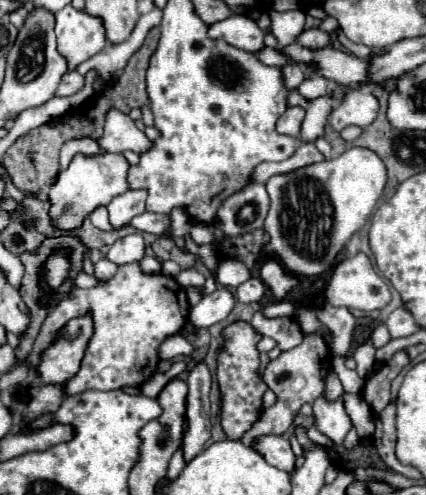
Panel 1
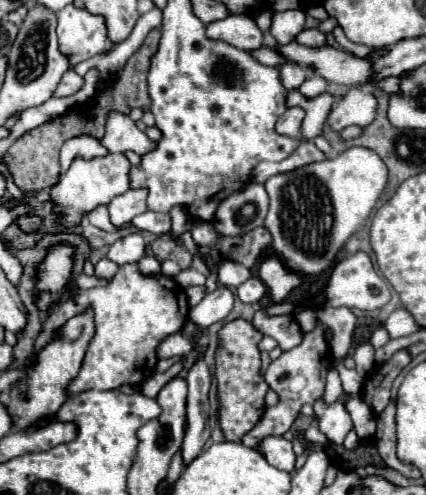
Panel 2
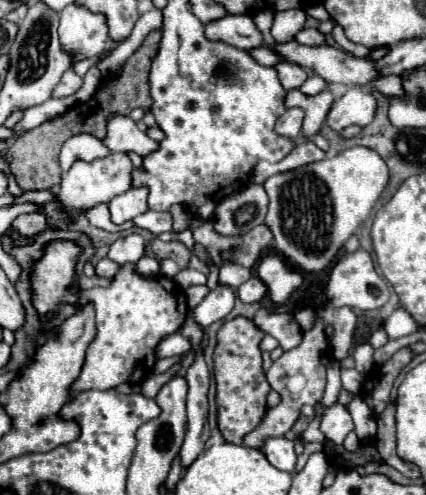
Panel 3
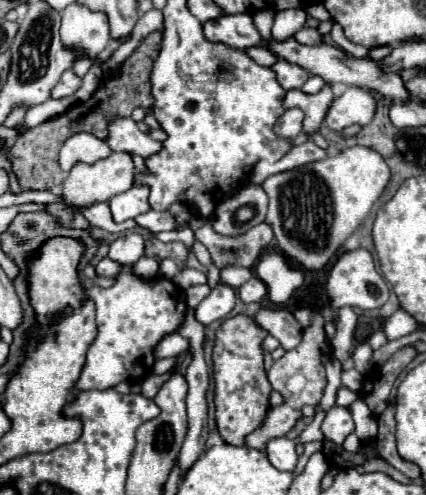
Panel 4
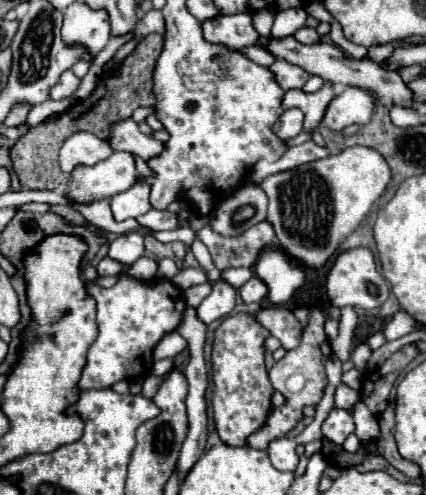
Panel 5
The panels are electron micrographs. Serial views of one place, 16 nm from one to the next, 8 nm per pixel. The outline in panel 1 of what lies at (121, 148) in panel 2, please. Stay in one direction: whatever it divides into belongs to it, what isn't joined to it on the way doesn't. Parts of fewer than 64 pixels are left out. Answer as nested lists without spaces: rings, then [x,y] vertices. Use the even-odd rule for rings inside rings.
[[[112,110],[108,112],[104,136],[100,138],[100,146],[106,148],[108,152],[134,150],[136,154],[144,154],[154,146],[154,142],[136,128],[134,120],[128,114]]]

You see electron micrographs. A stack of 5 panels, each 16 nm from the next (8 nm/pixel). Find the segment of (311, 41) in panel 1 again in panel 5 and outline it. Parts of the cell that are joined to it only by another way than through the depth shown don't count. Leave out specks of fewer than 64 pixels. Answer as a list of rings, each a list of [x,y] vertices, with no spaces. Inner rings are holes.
[[[308,26],[296,30],[296,32],[294,32],[294,38],[296,38],[298,42],[302,42],[302,44],[316,44],[316,42],[320,42],[318,32],[316,32],[314,28],[308,28]]]

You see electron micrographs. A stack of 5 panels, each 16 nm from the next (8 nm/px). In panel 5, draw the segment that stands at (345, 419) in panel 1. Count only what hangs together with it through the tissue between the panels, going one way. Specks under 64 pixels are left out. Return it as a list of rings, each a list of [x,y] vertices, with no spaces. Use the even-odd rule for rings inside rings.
[[[332,408],[326,422],[322,424],[322,434],[334,444],[342,444],[352,432],[354,432],[352,416],[346,410]]]

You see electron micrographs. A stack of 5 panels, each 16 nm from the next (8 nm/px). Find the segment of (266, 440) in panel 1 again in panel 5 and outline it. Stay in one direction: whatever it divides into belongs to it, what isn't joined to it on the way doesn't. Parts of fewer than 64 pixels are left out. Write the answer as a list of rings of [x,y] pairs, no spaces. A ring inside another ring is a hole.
[[[280,438],[274,440],[268,448],[272,466],[276,470],[290,470],[294,472],[298,466],[298,454],[296,454],[296,440],[294,438]]]

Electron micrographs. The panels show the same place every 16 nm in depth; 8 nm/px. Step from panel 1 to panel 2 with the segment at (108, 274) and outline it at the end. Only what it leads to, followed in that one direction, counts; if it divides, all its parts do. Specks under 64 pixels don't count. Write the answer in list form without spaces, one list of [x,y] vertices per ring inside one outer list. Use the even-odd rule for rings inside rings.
[[[102,258],[94,268],[96,268],[98,278],[108,278],[108,280],[118,272],[118,264],[112,264],[112,260],[108,258]]]

